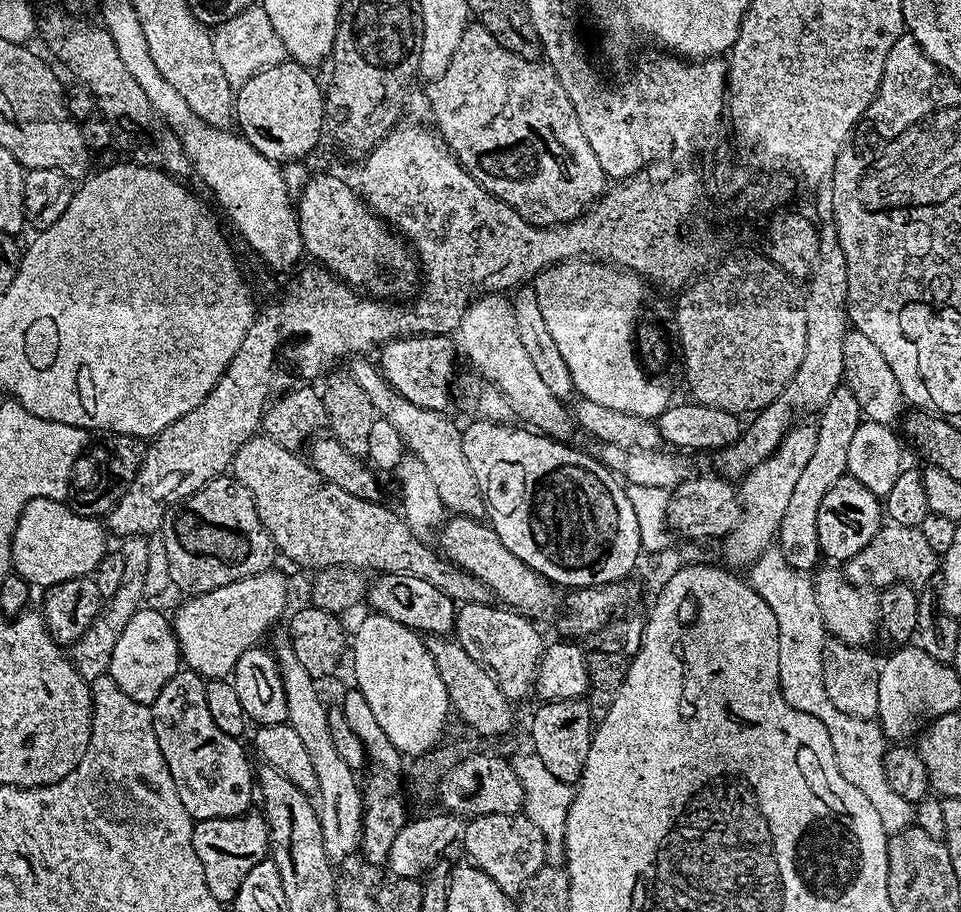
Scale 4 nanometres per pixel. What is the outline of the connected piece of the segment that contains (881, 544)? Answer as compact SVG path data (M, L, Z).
M889 523L880 527L858 554L843 561L842 575L848 583L861 590L883 590L891 584L909 584L911 588L924 590L929 587L932 575L935 572L937 575L941 564L941 557L926 543L920 527Z

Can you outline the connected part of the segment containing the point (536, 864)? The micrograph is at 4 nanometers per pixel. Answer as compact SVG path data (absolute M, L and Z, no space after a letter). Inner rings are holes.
M486 814L471 817L463 825L463 844L468 851L467 859L477 868L481 868L494 882L498 882L503 892L509 894L519 893L521 886L530 878L534 878L536 871L546 863L542 831L538 830L538 827L534 826L530 818L524 814Z

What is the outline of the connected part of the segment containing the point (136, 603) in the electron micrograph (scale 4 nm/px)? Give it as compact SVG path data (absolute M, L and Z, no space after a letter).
M130 536L122 540L118 548L122 554L122 563L126 566L122 570L122 582L118 590L114 590L114 594L101 603L98 618L90 622L90 630L86 630L82 638L78 638L70 645L71 662L84 680L91 682L100 676L108 675L110 658L114 654L114 646L118 646L118 638L122 638L122 630L126 630L130 618L134 618L134 614L139 612L145 603L146 566L150 566L152 557L148 543L149 537L146 536Z

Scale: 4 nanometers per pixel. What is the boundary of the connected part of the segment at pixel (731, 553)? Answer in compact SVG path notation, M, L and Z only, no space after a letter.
M811 423L799 424L788 429L784 441L776 447L774 454L770 454L770 458L754 466L739 481L740 520L722 540L722 560L729 569L747 569L777 539L782 513L790 503L790 493L794 491L806 462L810 462L810 454L814 454L815 427Z

